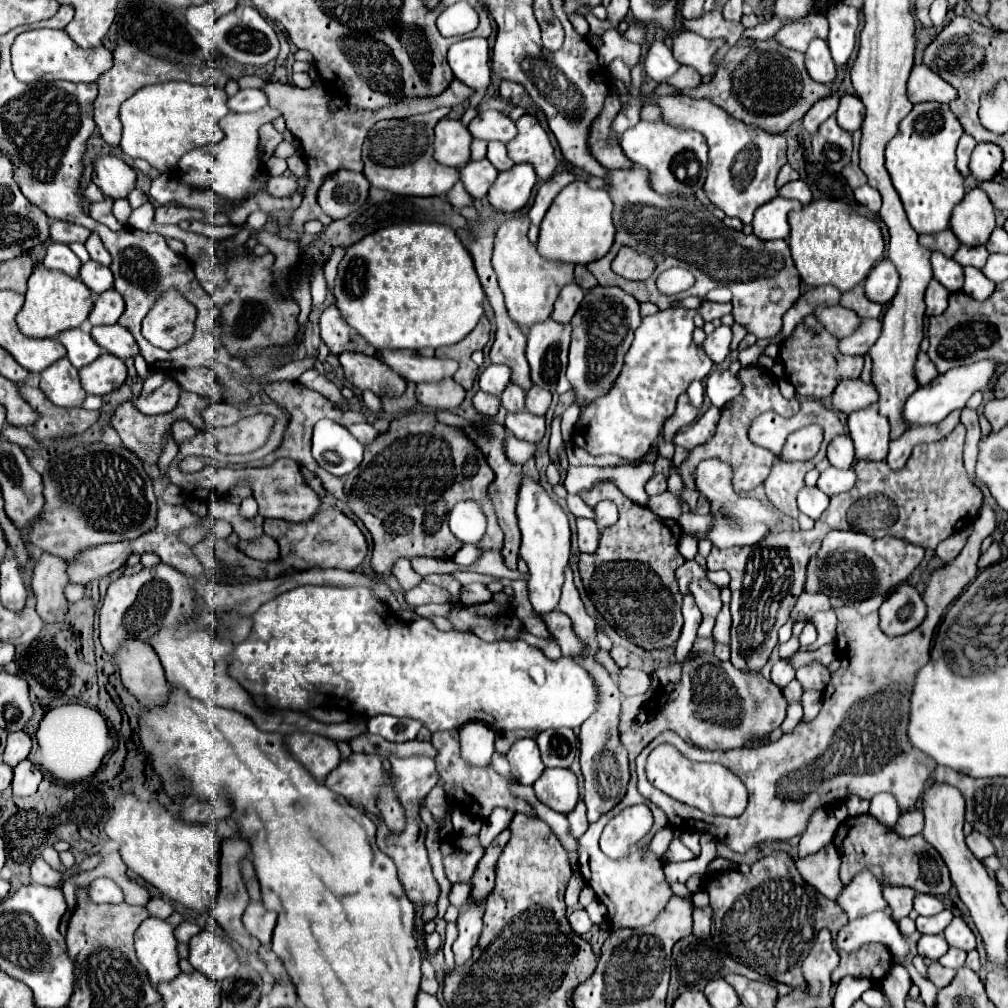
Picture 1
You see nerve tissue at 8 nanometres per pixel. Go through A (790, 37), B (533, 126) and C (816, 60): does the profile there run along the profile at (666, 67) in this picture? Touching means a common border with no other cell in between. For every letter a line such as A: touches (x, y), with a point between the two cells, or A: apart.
A: apart
B: apart
C: apart

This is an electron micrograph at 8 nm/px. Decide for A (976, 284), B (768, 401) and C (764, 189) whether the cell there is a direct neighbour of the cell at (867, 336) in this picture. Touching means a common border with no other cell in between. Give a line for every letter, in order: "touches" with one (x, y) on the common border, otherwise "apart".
A: apart
B: apart
C: apart

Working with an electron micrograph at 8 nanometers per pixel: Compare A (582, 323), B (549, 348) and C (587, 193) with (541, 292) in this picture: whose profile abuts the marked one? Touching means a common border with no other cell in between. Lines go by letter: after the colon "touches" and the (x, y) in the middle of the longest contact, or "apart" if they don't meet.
A: apart
B: touches (536, 322)
C: touches (551, 259)

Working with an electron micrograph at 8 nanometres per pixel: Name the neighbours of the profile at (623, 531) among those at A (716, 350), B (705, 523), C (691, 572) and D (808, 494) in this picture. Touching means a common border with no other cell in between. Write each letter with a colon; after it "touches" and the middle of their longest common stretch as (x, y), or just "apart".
A: apart
B: touches (680, 526)
C: touches (676, 578)
D: apart

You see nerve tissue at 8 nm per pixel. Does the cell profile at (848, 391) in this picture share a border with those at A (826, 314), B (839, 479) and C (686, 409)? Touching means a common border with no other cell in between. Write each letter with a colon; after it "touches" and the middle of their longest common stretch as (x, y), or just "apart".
A: apart
B: apart
C: apart

